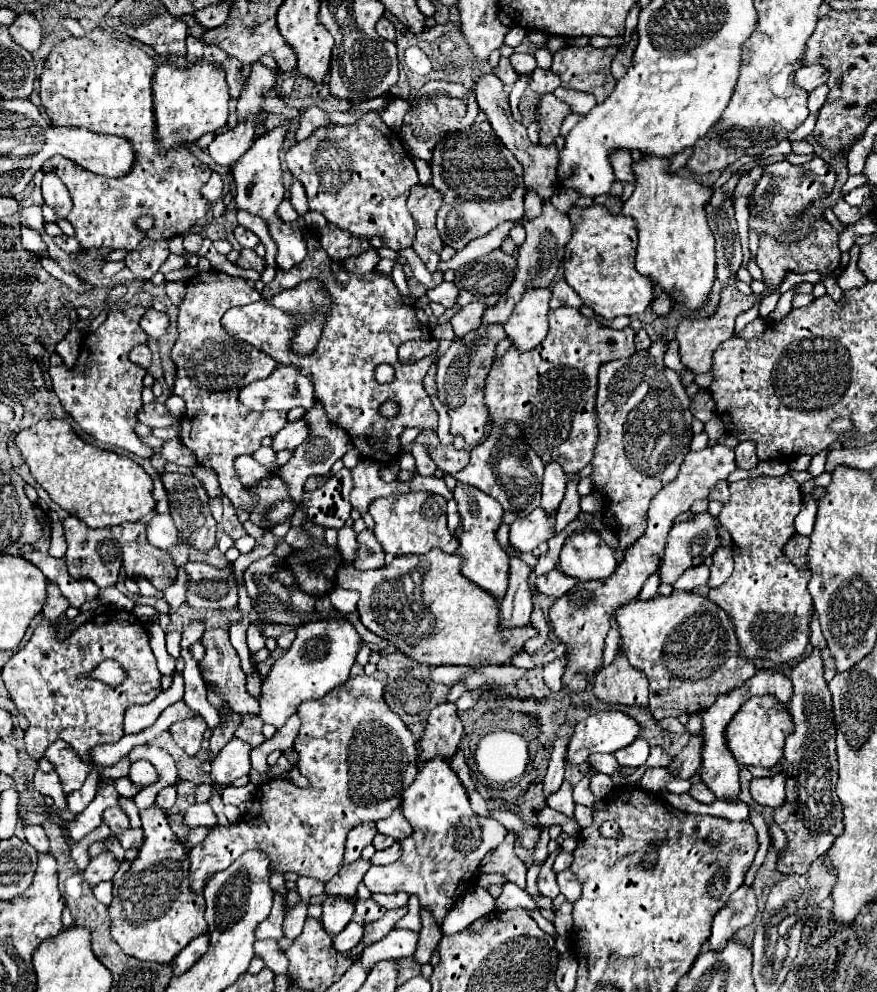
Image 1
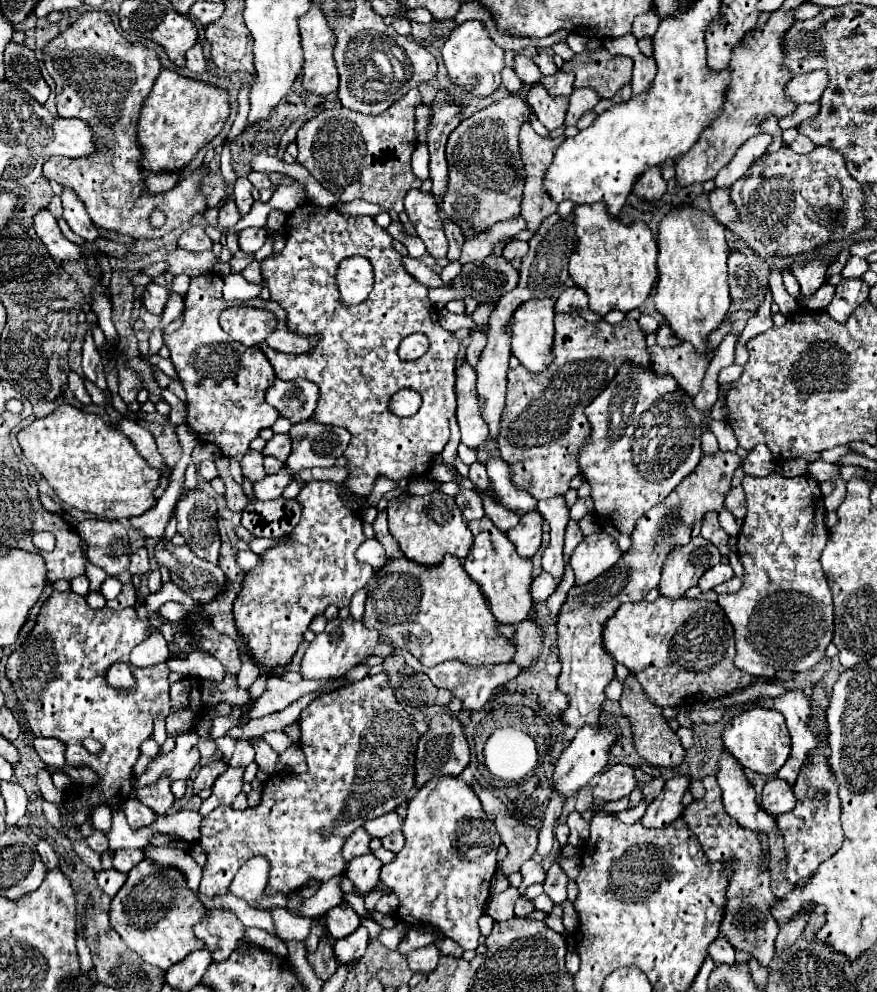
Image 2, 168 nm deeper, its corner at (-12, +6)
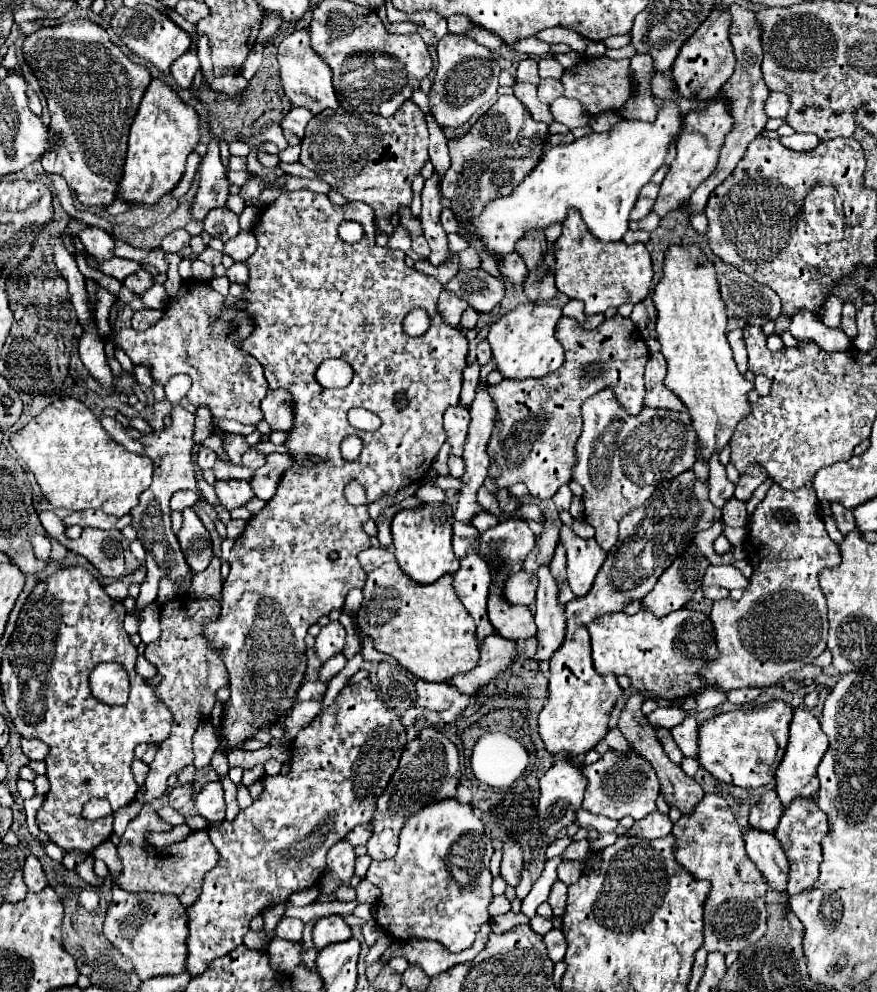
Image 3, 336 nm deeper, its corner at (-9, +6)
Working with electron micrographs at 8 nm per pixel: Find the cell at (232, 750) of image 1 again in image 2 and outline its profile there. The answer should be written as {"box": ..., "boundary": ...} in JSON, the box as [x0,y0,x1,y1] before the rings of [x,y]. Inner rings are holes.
{"box":[200,767,244,815],"boundary":[[[228,767],[226,773],[222,773],[216,779],[216,783],[212,785],[212,795],[206,801],[202,801],[200,815],[210,813],[218,805],[232,805],[236,795],[242,791],[242,775],[244,775],[242,767],[238,767],[238,769],[236,767]]]}

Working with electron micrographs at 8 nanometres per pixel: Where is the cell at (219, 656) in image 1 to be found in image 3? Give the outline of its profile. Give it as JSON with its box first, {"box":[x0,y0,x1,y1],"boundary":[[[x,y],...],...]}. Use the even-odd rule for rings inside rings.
{"box":[189,557,223,597],"boundary":[[[213,557],[209,563],[209,569],[195,575],[189,593],[195,597],[221,597],[223,577],[219,571],[221,571],[221,559]]]}

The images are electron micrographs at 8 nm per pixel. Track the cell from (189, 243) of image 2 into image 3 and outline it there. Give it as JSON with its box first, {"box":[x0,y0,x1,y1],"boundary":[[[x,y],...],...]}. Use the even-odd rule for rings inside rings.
{"box":[161,229,191,253],"boundary":[[[179,229],[179,231],[169,233],[169,235],[161,241],[161,249],[163,249],[165,253],[179,253],[179,251],[183,251],[183,249],[189,245],[189,241],[191,241],[189,233],[187,233],[185,229]]]}

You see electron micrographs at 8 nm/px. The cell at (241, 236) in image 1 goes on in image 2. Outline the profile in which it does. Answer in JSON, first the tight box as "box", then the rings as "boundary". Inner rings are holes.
{"box":[240,227,266,253],"boundary":[[[248,227],[240,231],[240,249],[244,253],[256,253],[266,241],[266,229],[264,227]]]}

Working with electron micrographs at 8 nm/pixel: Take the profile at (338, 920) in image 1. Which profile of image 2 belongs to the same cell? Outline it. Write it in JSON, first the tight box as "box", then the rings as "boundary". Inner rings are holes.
{"box":[326,901,360,939],"boundary":[[[342,901],[326,913],[326,921],[328,921],[328,935],[332,939],[342,939],[358,929],[360,915],[352,909],[350,903]]]}

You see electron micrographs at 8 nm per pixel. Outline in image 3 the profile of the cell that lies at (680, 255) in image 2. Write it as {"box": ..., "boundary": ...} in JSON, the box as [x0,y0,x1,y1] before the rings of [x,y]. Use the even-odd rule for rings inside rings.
{"box":[653,245,753,461],"boundary":[[[673,245],[667,251],[663,277],[653,293],[657,307],[657,341],[667,361],[665,387],[673,391],[691,417],[697,433],[697,455],[709,461],[733,437],[737,423],[751,413],[747,393],[753,389],[735,367],[731,347],[727,343],[725,305],[719,297],[715,267],[697,247]]]}

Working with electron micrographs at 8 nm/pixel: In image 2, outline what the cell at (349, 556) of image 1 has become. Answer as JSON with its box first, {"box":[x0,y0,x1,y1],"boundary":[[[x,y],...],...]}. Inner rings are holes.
{"box":[356,539,384,571],"boundary":[[[366,539],[358,549],[356,549],[356,559],[362,563],[372,565],[376,571],[384,567],[384,547],[380,547],[380,543],[376,539]]]}

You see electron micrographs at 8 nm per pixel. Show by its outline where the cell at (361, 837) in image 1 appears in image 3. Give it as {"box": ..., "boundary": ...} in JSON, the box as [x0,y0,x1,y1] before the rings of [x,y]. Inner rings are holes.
{"box":[327,841,355,883],"boundary":[[[339,841],[337,845],[333,845],[333,849],[329,849],[327,875],[331,879],[349,883],[349,879],[353,877],[353,867],[355,867],[355,853],[347,841]]]}

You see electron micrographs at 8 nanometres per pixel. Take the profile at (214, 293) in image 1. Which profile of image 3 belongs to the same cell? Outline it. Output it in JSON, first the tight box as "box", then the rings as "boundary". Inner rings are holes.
{"box":[109,281,269,425],"boundary":[[[185,281],[181,285],[179,293],[173,299],[169,299],[169,303],[163,311],[163,317],[155,325],[151,325],[145,331],[119,329],[119,331],[113,331],[109,335],[109,339],[113,341],[115,347],[123,349],[129,355],[133,365],[147,365],[151,369],[151,377],[155,383],[165,385],[169,377],[187,373],[193,379],[193,387],[187,393],[187,401],[191,405],[195,405],[195,407],[207,405],[213,417],[235,419],[245,425],[255,425],[257,421],[263,419],[259,403],[265,397],[269,387],[267,387],[261,363],[257,363],[255,357],[251,357],[251,355],[243,355],[237,347],[237,343],[246,339],[254,331],[255,324],[248,315],[239,313],[235,307],[231,307],[231,309],[221,309],[221,307],[223,307],[223,297],[221,297],[221,293],[213,291],[211,285]]]}

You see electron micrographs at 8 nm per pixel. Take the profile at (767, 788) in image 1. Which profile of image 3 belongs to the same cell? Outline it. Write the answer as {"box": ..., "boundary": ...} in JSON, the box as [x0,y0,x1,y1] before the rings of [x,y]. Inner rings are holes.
{"box":[749,791,783,833],"boundary":[[[767,791],[761,797],[761,801],[751,809],[749,827],[759,829],[759,831],[767,831],[767,833],[775,833],[781,815],[783,815],[783,805],[781,805],[777,793]]]}

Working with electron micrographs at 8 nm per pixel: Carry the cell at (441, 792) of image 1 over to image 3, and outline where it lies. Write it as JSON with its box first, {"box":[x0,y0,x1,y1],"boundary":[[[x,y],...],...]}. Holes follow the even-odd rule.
{"box":[365,799,493,953],"boundary":[[[445,799],[445,801],[439,801],[439,803],[431,803],[427,807],[423,807],[419,813],[415,813],[413,817],[409,817],[401,829],[401,835],[399,835],[399,849],[397,849],[397,855],[393,859],[387,859],[387,861],[379,861],[379,863],[371,863],[369,869],[367,869],[367,875],[365,879],[371,881],[373,885],[379,887],[381,891],[381,899],[377,903],[377,911],[375,911],[375,919],[377,923],[383,927],[383,931],[387,935],[391,935],[393,939],[399,939],[399,941],[407,941],[407,939],[433,939],[433,941],[439,941],[443,947],[447,947],[449,951],[457,953],[457,951],[463,951],[467,949],[473,941],[475,941],[475,935],[479,931],[479,927],[483,923],[489,921],[489,903],[493,899],[493,893],[491,893],[491,871],[489,871],[489,859],[493,855],[493,841],[489,835],[485,835],[485,827],[481,823],[479,817],[475,817],[473,813],[473,807],[471,805],[461,805],[457,799]]]}

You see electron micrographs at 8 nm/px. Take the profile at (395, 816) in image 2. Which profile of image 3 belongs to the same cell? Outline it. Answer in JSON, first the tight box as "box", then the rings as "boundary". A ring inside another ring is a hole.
{"box":[345,823,371,847],"boundary":[[[371,823],[351,829],[349,837],[345,837],[345,841],[349,841],[353,847],[357,847],[357,845],[365,845],[369,841],[369,837],[371,837]]]}

